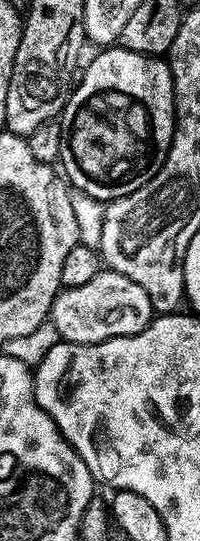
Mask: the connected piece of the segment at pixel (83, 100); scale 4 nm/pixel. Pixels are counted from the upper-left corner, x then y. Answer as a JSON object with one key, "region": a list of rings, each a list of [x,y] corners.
{"region":[[[105,47],[98,53],[101,54],[86,67],[81,82],[78,85],[76,82],[75,88],[68,94],[68,101],[59,116],[63,131],[59,165],[72,188],[82,189],[87,195],[108,203],[118,201],[120,197],[131,195],[131,191],[139,191],[139,187],[143,187],[143,183],[151,180],[155,171],[159,171],[159,167],[167,159],[167,151],[171,147],[171,139],[173,138],[173,80],[168,60],[162,59],[160,56],[149,57],[145,53],[136,53],[120,47]]]}

